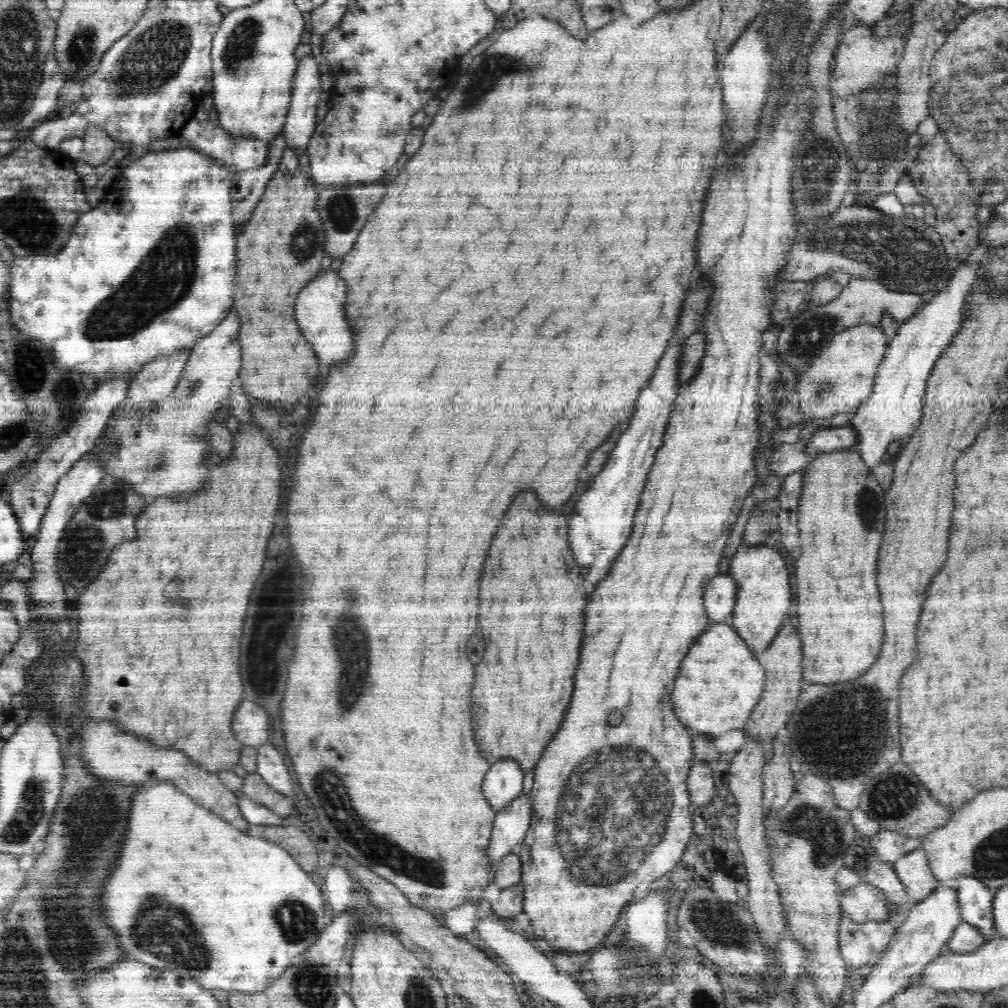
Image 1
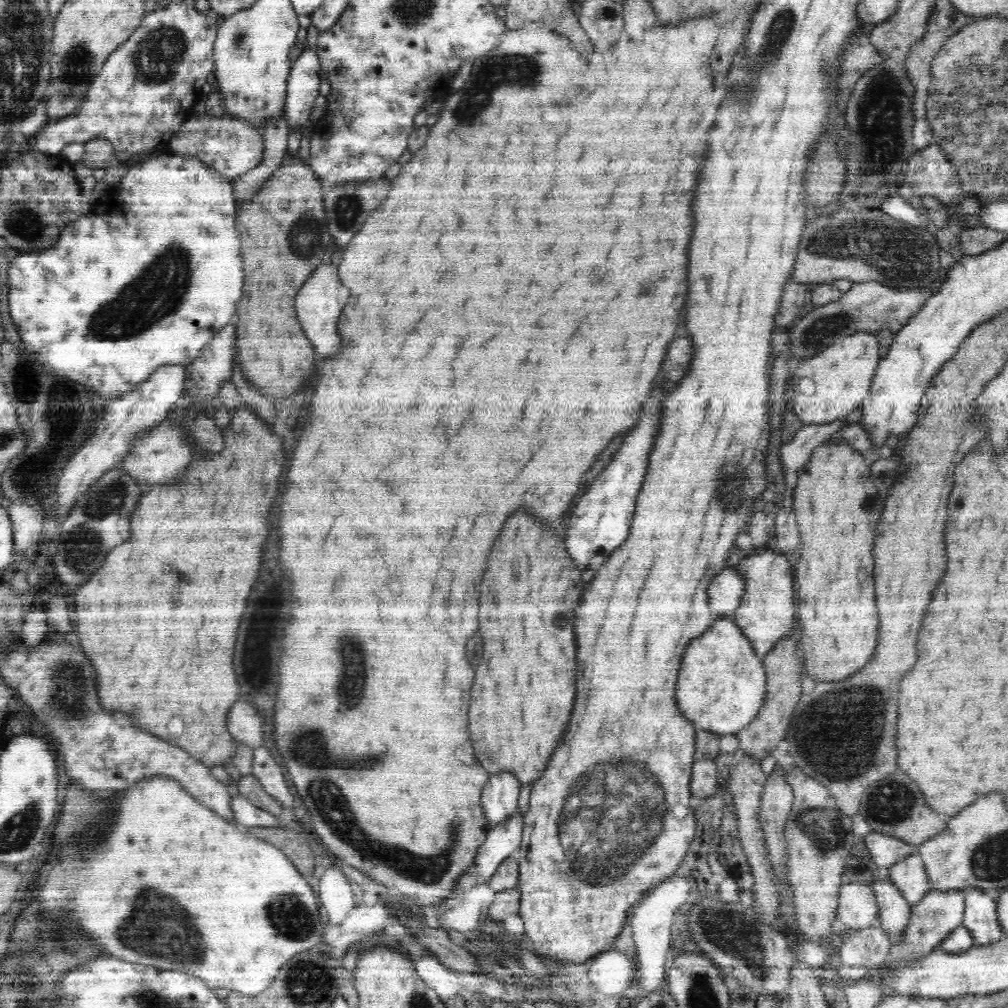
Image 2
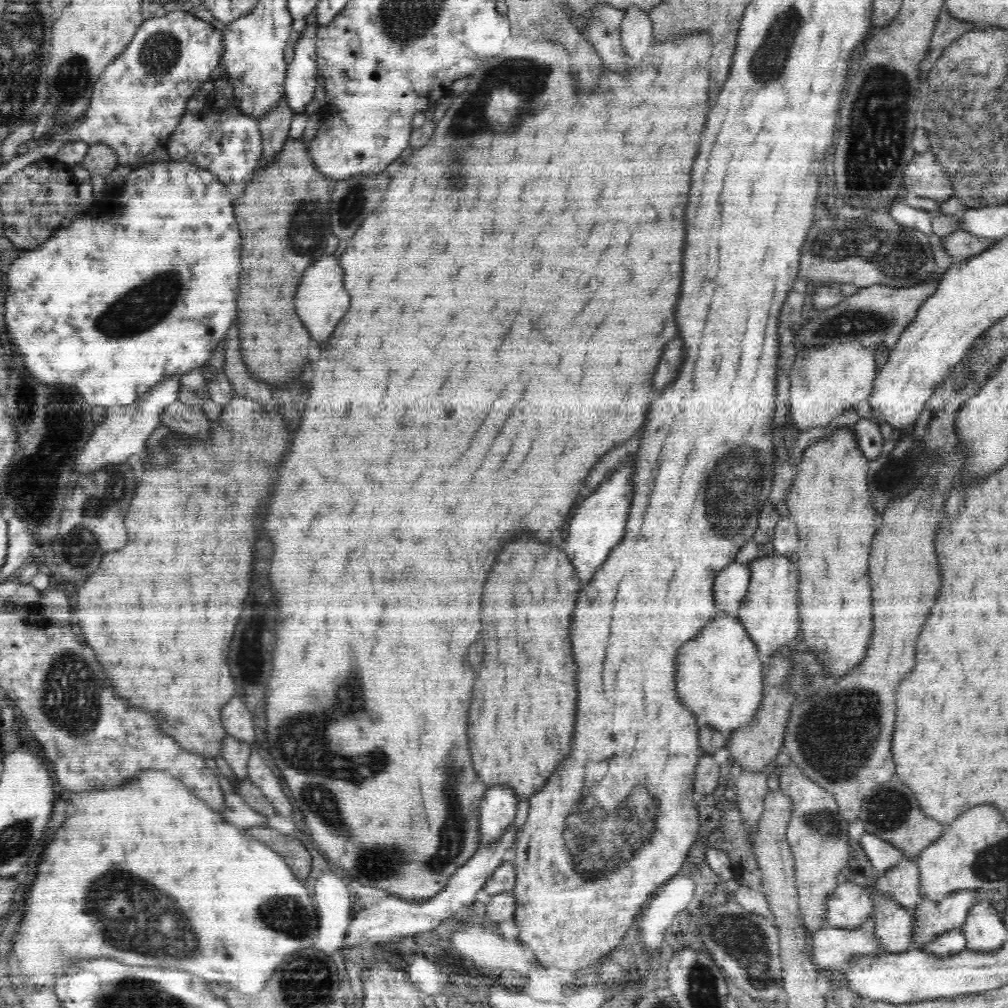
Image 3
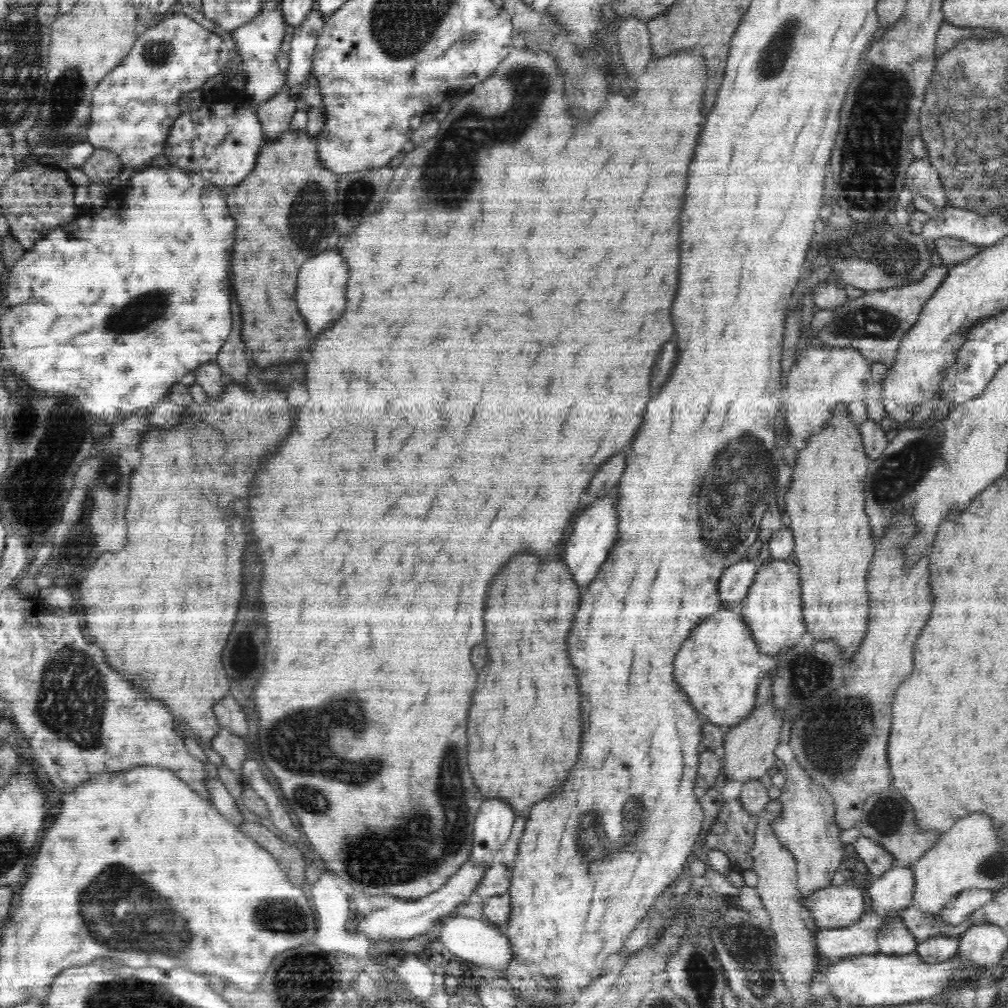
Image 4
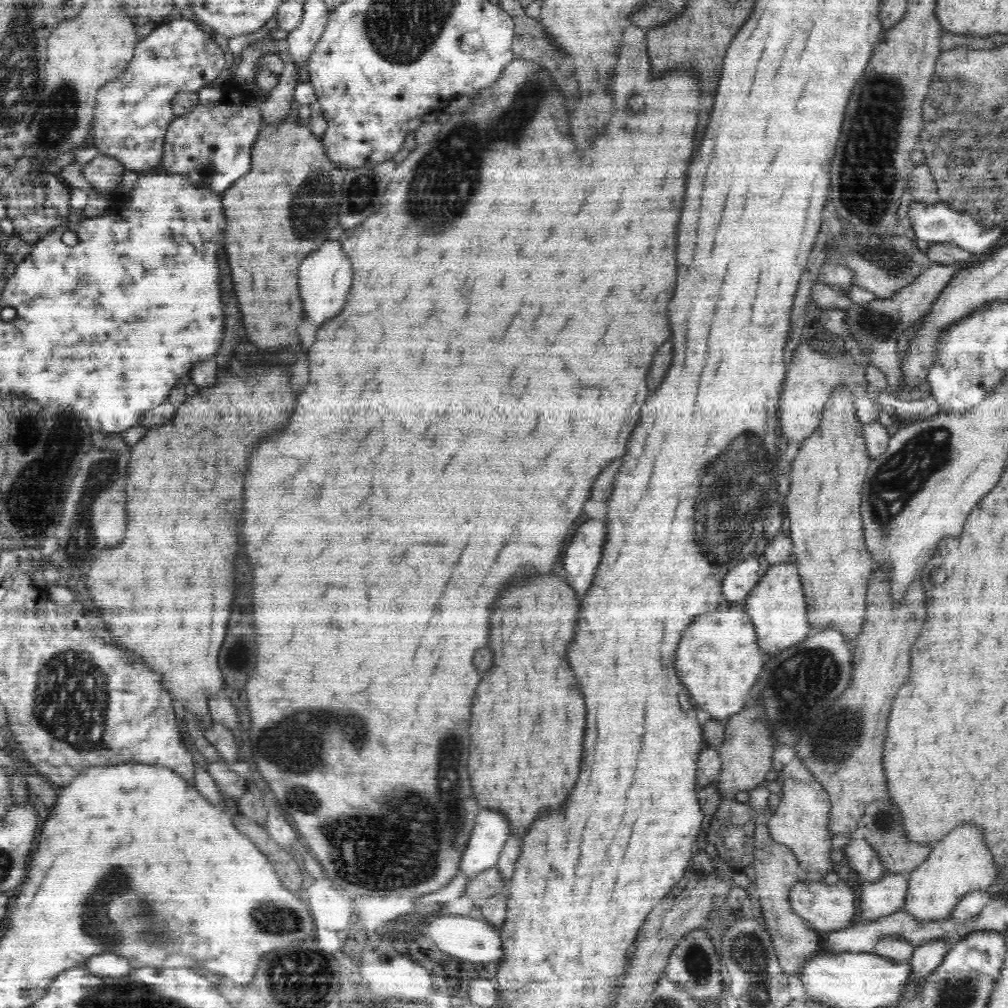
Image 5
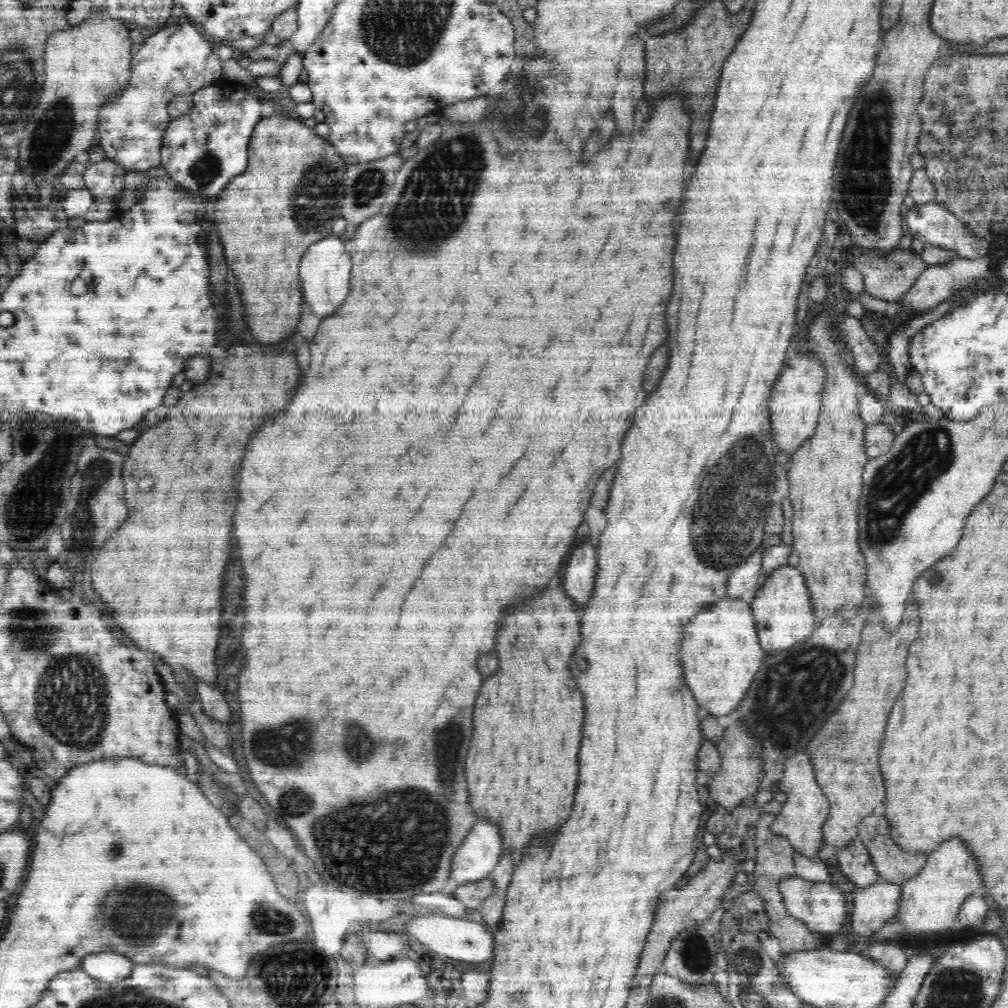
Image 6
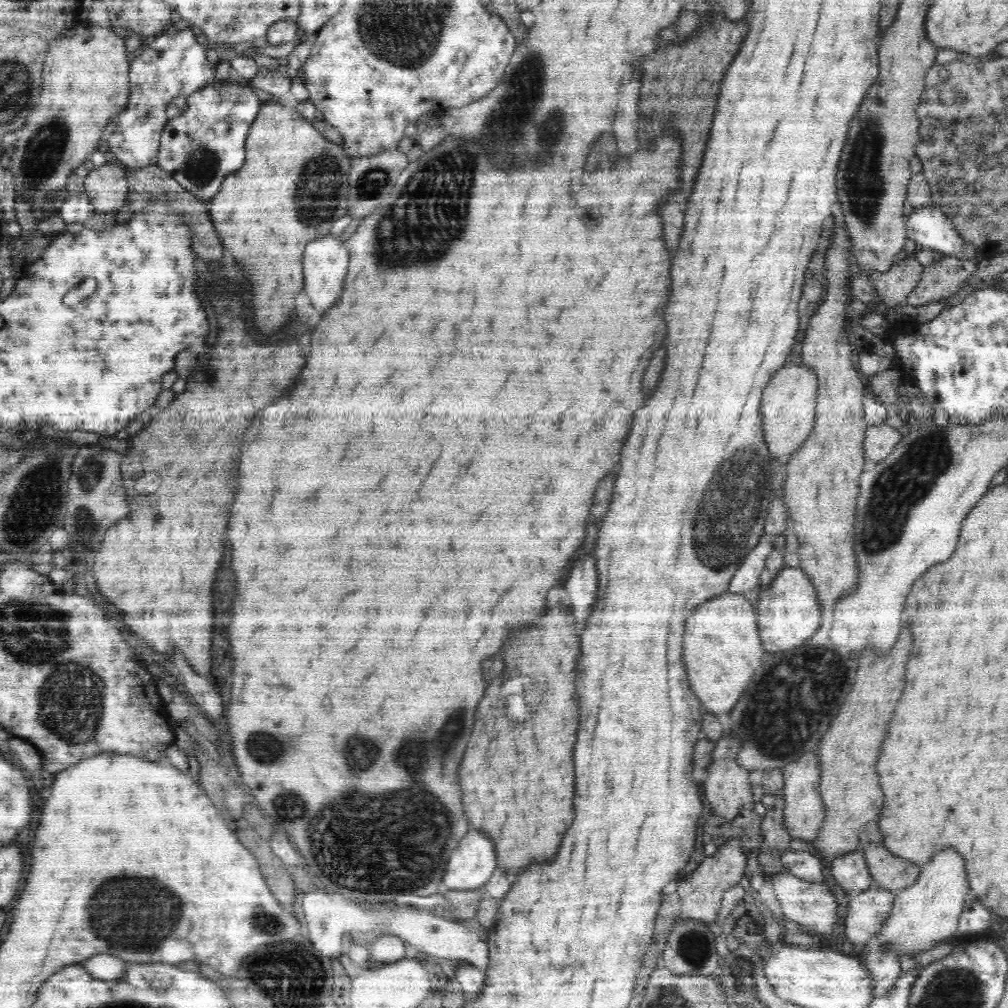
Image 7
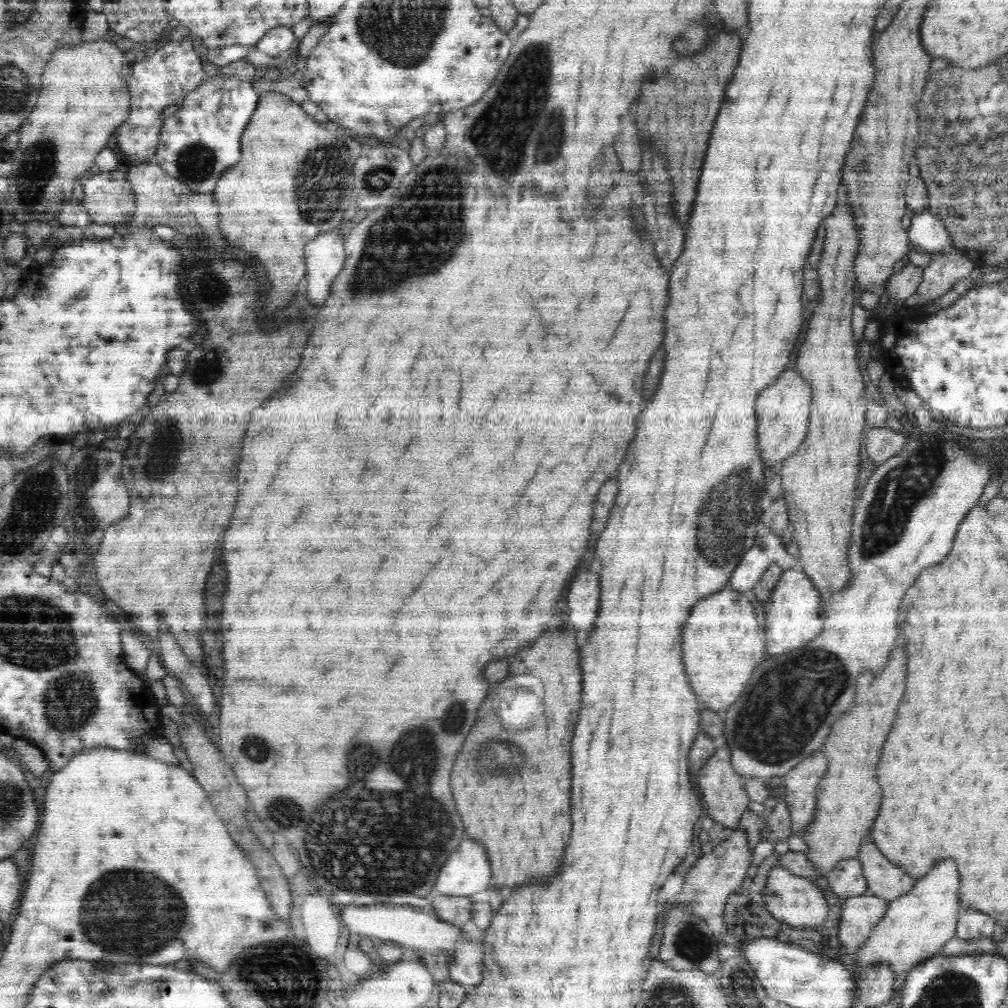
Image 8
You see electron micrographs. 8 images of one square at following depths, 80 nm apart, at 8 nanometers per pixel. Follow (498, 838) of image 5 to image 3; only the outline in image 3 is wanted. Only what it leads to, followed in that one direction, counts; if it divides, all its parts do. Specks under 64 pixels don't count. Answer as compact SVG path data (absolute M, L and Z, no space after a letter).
M492 786L479 806L479 846L498 840L512 827L518 800L510 788Z

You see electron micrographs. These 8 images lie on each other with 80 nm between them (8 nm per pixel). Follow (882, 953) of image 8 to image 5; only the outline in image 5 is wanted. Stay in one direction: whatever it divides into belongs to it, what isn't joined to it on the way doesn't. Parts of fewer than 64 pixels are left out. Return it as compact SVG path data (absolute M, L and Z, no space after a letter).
M958 826L944 840L932 847L924 863L908 874L907 895L903 910L917 922L944 920L952 916L964 894L984 890L998 878L996 864L982 844L982 834L976 826Z

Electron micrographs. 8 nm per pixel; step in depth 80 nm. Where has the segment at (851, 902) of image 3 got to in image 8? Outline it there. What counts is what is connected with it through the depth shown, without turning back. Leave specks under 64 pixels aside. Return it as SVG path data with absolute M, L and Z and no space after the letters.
M779 866L768 869L766 884L763 886L760 896L768 912L776 920L785 922L791 927L813 930L815 926L822 924L828 916L828 903L822 889L810 879L798 877Z

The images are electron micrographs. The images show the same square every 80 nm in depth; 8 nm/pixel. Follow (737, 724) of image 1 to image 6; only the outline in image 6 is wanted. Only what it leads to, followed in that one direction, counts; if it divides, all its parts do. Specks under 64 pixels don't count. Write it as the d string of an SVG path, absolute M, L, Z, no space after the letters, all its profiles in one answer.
M723 599L708 610L698 612L684 626L682 664L688 688L698 704L702 704L712 717L726 716L734 712L736 704L744 698L752 684L752 678L762 666L764 652L758 644L756 624L751 604L741 599Z

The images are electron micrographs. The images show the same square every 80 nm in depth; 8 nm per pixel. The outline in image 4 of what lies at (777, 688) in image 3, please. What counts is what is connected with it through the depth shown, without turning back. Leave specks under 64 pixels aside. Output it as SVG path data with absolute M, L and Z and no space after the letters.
M766 702L762 708L758 708L756 712L751 712L744 722L734 725L726 729L725 739L723 742L725 762L722 771L723 775L729 780L738 780L743 784L752 779L766 780L768 779L769 768L776 765L777 757L774 750L779 747L778 740L782 736L782 716L774 712L772 704Z

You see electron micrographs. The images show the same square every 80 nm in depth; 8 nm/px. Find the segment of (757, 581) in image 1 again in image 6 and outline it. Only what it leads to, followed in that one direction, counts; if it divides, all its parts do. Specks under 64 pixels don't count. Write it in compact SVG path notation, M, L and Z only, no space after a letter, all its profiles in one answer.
M788 564L779 566L768 575L764 585L756 591L756 596L750 604L757 635L766 652L790 649L790 646L807 640L815 631L818 623L814 606L799 567Z

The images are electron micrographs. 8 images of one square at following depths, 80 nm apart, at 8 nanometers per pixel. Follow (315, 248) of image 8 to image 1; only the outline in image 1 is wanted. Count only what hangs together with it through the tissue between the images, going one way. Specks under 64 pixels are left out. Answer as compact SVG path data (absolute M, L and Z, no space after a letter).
M322 270L312 282L304 286L304 290L296 298L298 326L324 366L332 366L336 362L346 360L354 348L354 334L348 330L348 322L344 316L344 302L346 286L334 270Z

